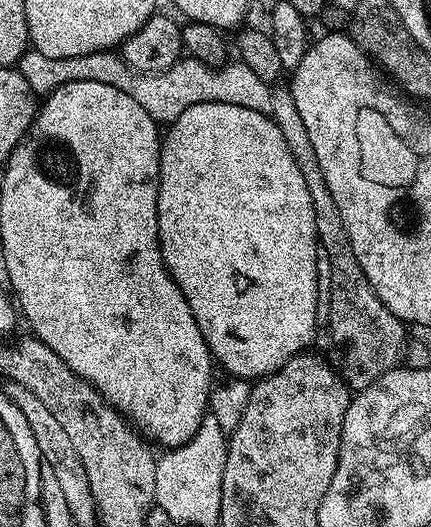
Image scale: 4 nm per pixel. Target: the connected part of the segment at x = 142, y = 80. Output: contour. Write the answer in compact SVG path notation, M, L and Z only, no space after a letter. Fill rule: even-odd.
M29 48L20 57L18 69L32 93L37 96L47 96L62 88L62 84L74 84L78 80L98 80L98 84L110 84L110 88L118 88L126 92L126 96L134 96L134 101L142 104L142 108L150 112L157 124L170 124L182 116L186 108L207 102L238 104L242 108L254 108L254 112L265 112L270 104L273 87L263 82L256 73L250 72L246 63L232 61L214 67L202 64L196 58L184 56L160 74L142 74L133 70L119 53L112 50L99 50L86 56L51 58Z

